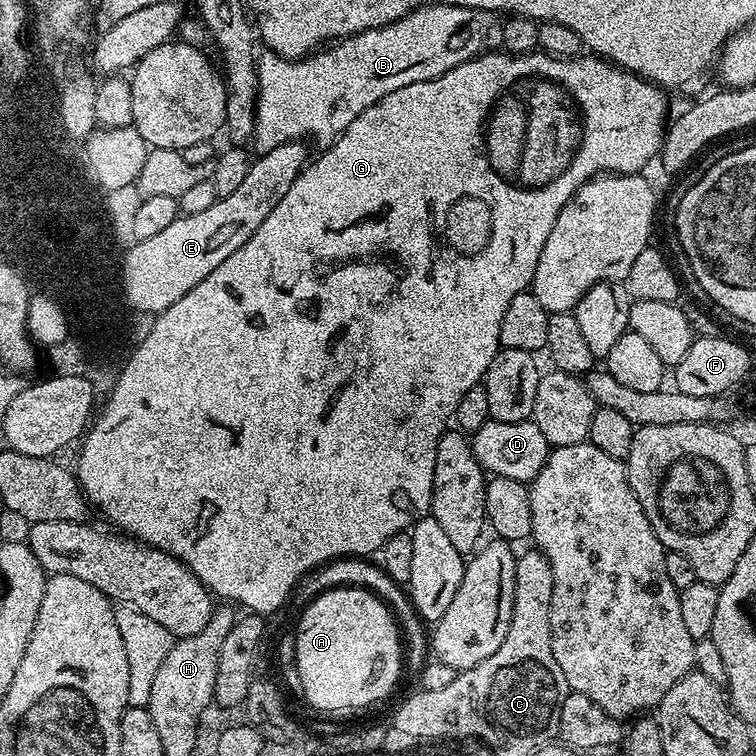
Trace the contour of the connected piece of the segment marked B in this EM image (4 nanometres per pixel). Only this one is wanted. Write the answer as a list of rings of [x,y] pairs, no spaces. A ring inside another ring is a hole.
[[[426,2],[392,24],[357,32],[309,58],[290,60],[271,50],[261,51],[256,58],[260,87],[256,98],[256,152],[261,154],[283,143],[303,141],[304,136],[331,142],[362,110],[374,106],[386,94],[394,94],[394,90],[414,82],[433,80],[462,62],[497,51],[504,43],[503,29],[497,13],[454,6],[451,2]]]

